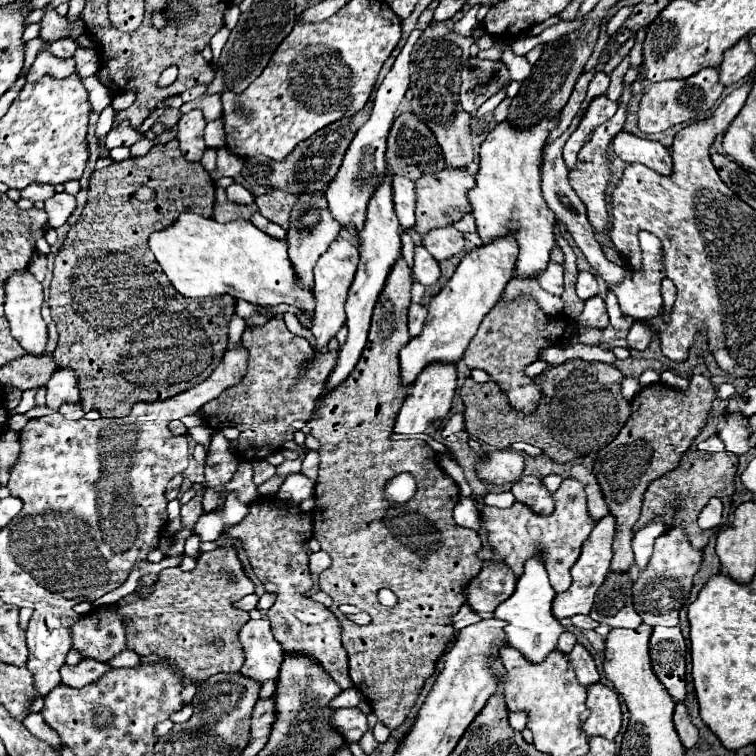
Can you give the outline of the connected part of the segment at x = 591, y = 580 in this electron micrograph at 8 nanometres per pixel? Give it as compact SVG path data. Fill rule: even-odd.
M608 514L596 524L596 528L588 536L588 540L582 544L582 554L580 554L578 562L572 566L572 586L566 592L562 592L562 594L558 594L554 598L552 612L554 612L556 620L572 618L576 614L586 614L586 616L590 614L592 604L594 604L594 596L596 596L598 588L604 584L604 580L606 580L608 572L610 572L614 532L616 532L616 518L612 514Z

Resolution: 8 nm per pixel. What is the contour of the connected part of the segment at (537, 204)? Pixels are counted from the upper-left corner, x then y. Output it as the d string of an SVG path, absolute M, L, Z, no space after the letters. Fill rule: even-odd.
M558 116L554 120L544 120L542 124L536 124L530 130L518 132L518 130L512 130L508 122L500 122L482 142L476 186L468 192L468 200L472 204L472 214L476 218L476 228L478 228L476 232L484 244L490 244L492 240L502 236L514 236L518 240L520 254L518 254L518 264L514 270L516 278L536 278L540 272L544 272L544 268L550 262L550 250L556 246L556 240L554 240L556 218L546 206L542 198L542 190L540 190L540 150L546 144L550 130L556 128L556 124L558 124ZM512 222L516 222L518 228L510 228Z

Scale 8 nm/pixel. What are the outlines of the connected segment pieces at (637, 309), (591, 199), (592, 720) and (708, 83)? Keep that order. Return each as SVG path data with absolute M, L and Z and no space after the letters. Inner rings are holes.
M640 232L640 248L642 248L642 268L632 270L628 264L624 264L624 278L620 284L612 284L610 290L616 294L620 310L628 316L634 316L636 320L650 320L660 316L662 312L662 294L660 294L660 282L664 278L664 266L662 266L662 244L660 240L650 232Z
M622 84L622 96L618 98L618 110L616 114L600 124L594 134L592 134L592 140L588 140L584 144L584 148L580 150L578 154L578 166L570 170L570 186L574 188L574 192L578 194L578 198L584 202L586 206L586 214L588 214L588 220L590 224L594 226L596 232L608 232L608 224L610 224L610 214L608 214L608 202L606 202L606 188L612 180L612 162L608 158L608 144L612 142L612 138L622 130L622 124L626 120L626 108L628 108L628 100L632 96L632 86L630 84Z
M594 682L588 686L586 706L590 710L590 716L584 722L584 732L588 736L604 736L614 740L622 726L618 694L602 682Z
M704 68L696 72L696 76L688 76L684 80L664 80L652 84L650 80L642 78L642 88L644 94L638 110L638 128L646 134L656 134L668 130L674 124L688 122L694 118L704 118L720 98L724 86L718 82L718 68Z

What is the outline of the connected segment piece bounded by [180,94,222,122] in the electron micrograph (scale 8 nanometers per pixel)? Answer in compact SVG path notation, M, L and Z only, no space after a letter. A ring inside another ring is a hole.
M204 94L192 102L186 102L182 104L182 112L190 112L194 108L200 108L204 118L210 122L210 120L216 120L222 116L222 102L220 102L220 96L218 94Z

